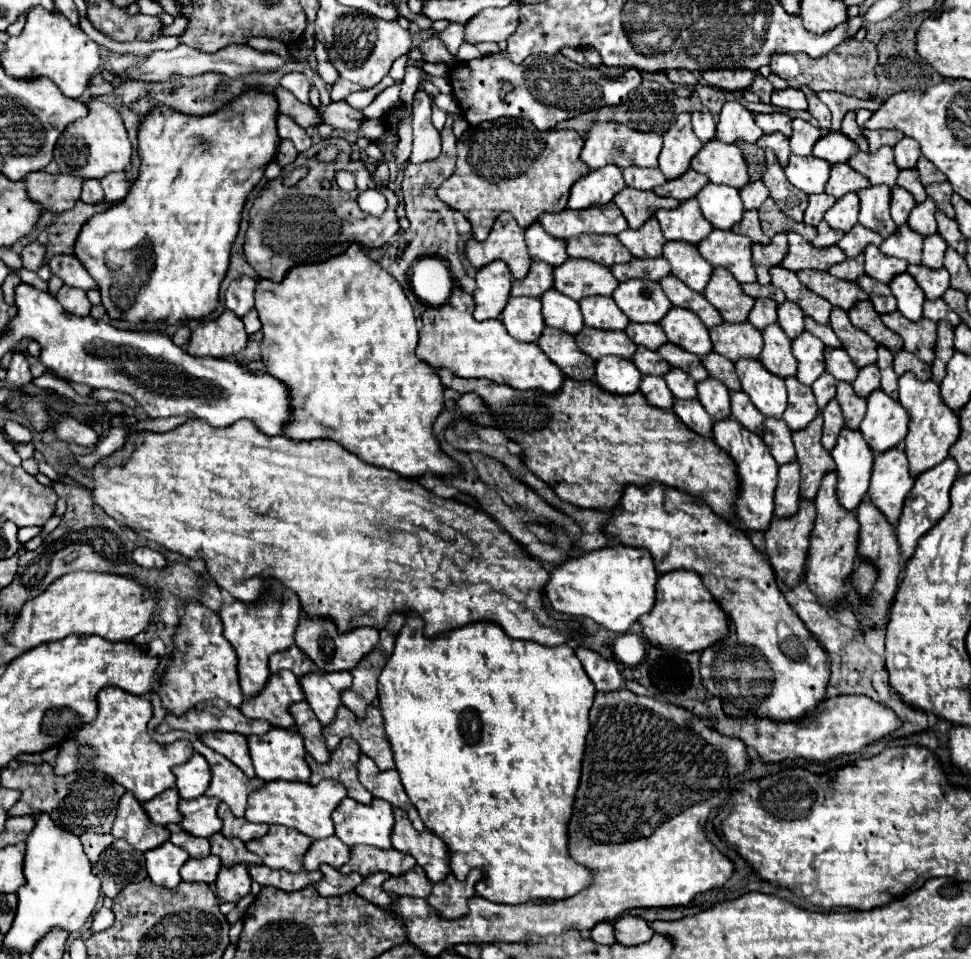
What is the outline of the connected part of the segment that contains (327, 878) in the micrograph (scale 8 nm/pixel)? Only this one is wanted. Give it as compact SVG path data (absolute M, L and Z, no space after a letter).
M320 865L320 871L324 873L324 877L322 877L322 881L316 883L316 891L324 897L344 895L344 893L352 891L362 881L362 877L358 873L342 875L338 869L334 869L330 865Z

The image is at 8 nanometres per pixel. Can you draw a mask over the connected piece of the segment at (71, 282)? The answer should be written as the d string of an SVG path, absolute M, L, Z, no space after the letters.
M56 255L50 259L48 265L52 275L60 277L68 287L80 287L84 291L98 287L96 281L88 275L88 271L80 265L80 261L74 255Z

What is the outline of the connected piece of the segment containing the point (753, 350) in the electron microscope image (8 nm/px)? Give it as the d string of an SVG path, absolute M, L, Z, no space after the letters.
M720 323L710 329L714 351L738 361L740 357L758 357L762 351L762 333L750 323Z

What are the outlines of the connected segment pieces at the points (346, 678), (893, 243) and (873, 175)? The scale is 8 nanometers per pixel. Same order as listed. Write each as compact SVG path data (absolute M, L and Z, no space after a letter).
M348 671L326 673L326 675L310 673L300 679L300 685L318 721L322 725L328 725L336 719L336 711L342 705L340 693L352 687L352 675Z
M904 223L888 239L884 239L884 243L880 245L880 251L888 257L898 257L908 263L920 263L922 235L916 235L916 231L910 231L910 227Z
M880 147L880 151L876 151L876 153L858 151L856 155L852 155L852 159L848 163L852 169L856 169L864 177L868 177L872 185L882 185L882 183L890 185L890 187L896 185L898 167L894 163L892 147Z

